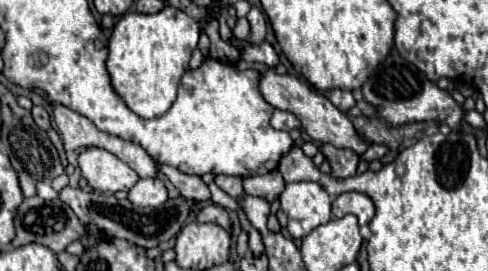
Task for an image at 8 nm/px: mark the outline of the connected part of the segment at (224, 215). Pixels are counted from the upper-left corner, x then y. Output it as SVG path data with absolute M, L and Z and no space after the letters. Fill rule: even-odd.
M212 202L202 206L202 210L198 212L198 222L212 222L212 224L222 226L226 232L232 232L232 220L228 212L222 206L212 204Z

